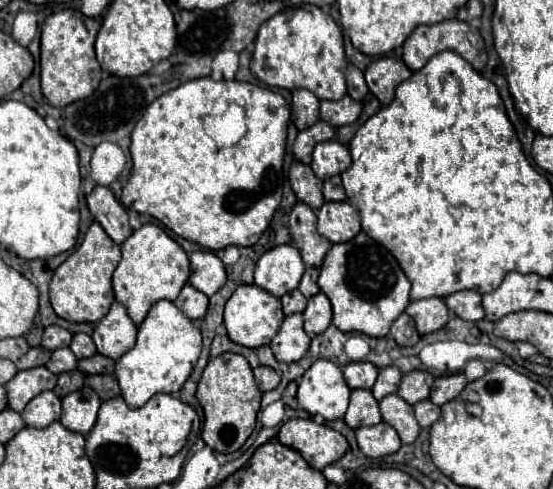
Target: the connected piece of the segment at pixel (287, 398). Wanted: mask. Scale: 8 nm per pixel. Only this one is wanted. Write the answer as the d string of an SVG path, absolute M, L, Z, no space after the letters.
M294 381L288 383L288 387L284 389L284 393L282 393L282 403L288 405L288 407L292 407L292 409L298 407L298 403L296 403L296 383L294 383Z

